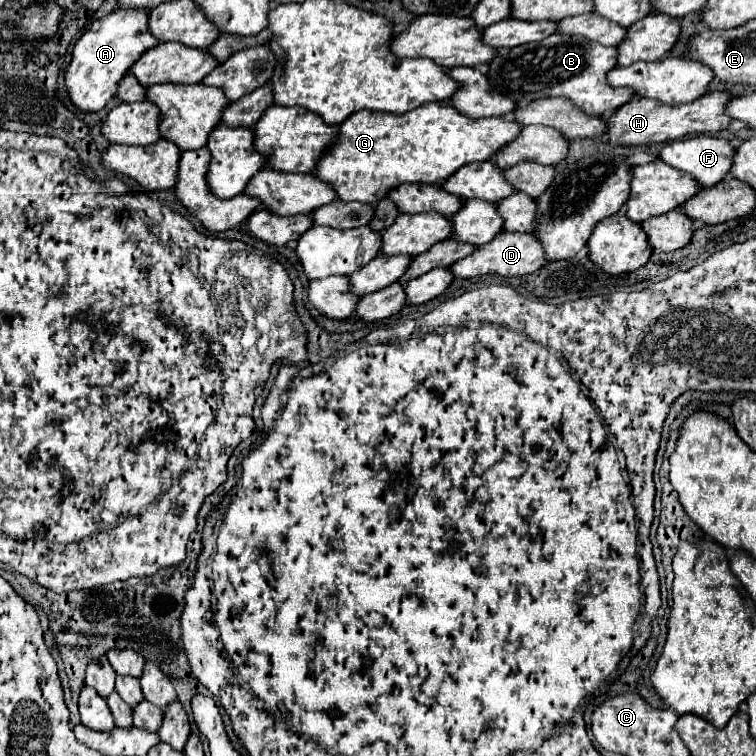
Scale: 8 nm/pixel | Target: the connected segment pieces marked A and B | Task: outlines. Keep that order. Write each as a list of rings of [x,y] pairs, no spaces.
[[[115,10],[99,18],[75,42],[71,64],[65,72],[65,88],[69,100],[81,112],[101,110],[117,92],[117,82],[131,68],[131,64],[149,48],[157,44],[147,28],[147,10]]]
[[[551,34],[541,42],[521,44],[517,48],[499,50],[497,56],[489,62],[487,80],[489,84],[511,98],[517,106],[525,106],[539,98],[565,96],[573,106],[583,110],[589,116],[611,114],[619,106],[631,100],[633,90],[629,88],[611,88],[605,82],[605,74],[617,64],[617,50],[589,42],[581,36]]]

